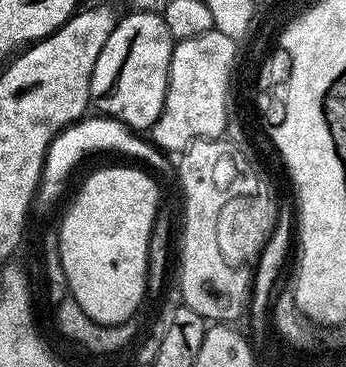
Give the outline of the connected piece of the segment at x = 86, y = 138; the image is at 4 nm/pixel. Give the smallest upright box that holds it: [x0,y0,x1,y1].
[38,114,169,200]

